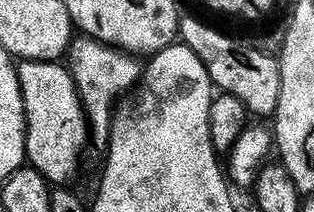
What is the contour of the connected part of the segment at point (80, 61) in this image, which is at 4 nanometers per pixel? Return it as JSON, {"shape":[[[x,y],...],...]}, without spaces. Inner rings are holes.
{"shape":[[[81,35],[68,45],[66,67],[72,74],[87,117],[91,143],[96,143],[100,150],[107,149],[114,105],[125,93],[135,89],[142,71],[141,61],[133,53],[121,52],[120,49],[103,44],[100,40],[93,40],[91,36]]]}

